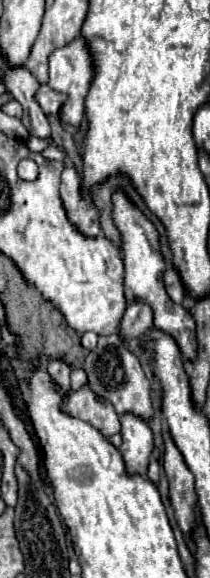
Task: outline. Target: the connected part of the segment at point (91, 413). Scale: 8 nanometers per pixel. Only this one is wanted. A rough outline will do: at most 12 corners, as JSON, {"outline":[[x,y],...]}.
{"outline":[[88,386],[72,392],[62,410],[86,420],[106,438],[120,432],[114,406]]}

